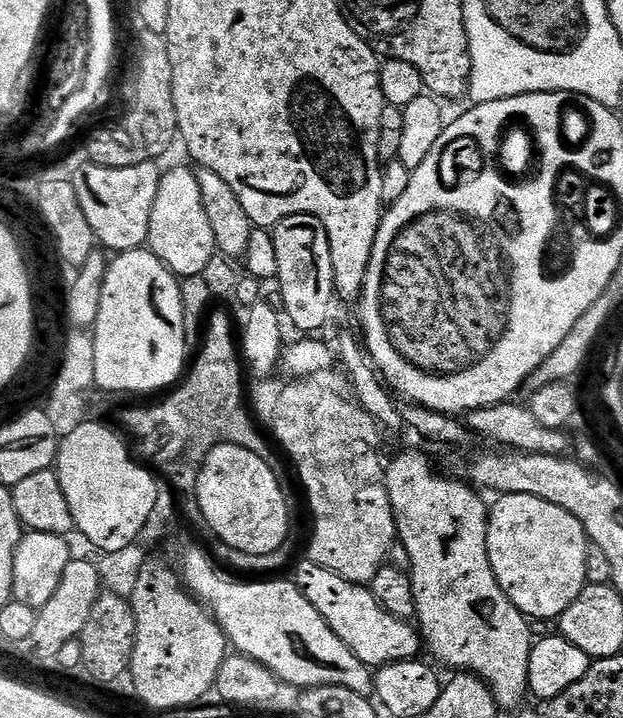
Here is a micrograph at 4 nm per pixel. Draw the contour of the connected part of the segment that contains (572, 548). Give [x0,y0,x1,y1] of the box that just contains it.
[488,494,590,620]

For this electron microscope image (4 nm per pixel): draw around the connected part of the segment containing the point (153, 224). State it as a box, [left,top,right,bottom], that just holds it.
[147,168,216,275]

